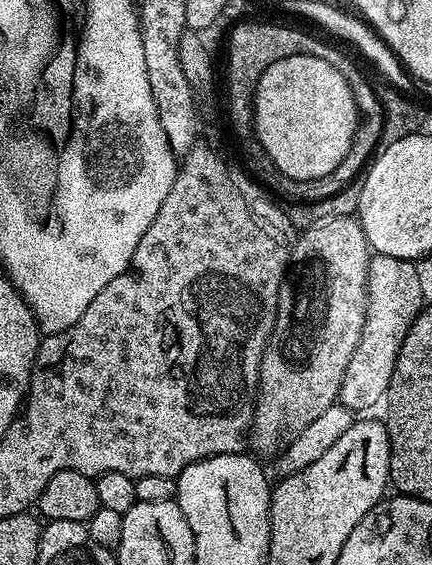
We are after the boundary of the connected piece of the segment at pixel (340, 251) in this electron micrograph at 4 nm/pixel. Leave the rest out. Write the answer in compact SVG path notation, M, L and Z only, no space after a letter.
M357 217L333 218L317 222L297 235L290 251L291 263L278 289L278 307L274 326L268 331L270 338L262 350L262 359L256 362L256 401L254 416L248 427L248 446L255 455L274 454L286 449L286 445L312 420L338 402L340 384L344 380L344 368L360 344L360 332L366 315L366 272L370 267L372 251L366 242L362 225Z

